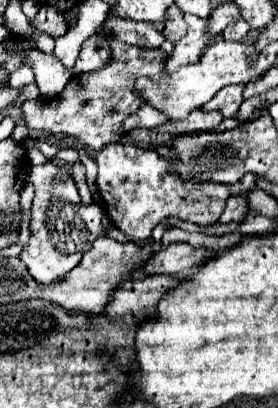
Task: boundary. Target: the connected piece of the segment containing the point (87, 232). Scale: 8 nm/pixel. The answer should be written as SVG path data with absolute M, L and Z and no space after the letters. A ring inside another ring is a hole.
M45 162L41 166L31 166L29 178L35 186L35 198L33 198L33 218L31 218L31 240L29 246L23 248L23 254L19 256L25 266L29 268L29 274L39 284L51 284L59 276L65 276L71 272L81 256L93 246L93 242L105 234L101 226L103 212L97 204L83 204L79 190L73 182L73 176L59 176L59 166L55 162ZM47 208L49 208L49 222L47 222Z

